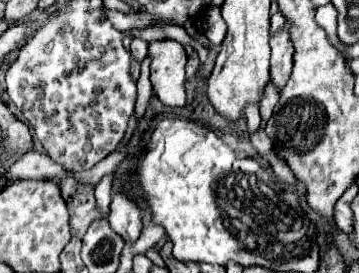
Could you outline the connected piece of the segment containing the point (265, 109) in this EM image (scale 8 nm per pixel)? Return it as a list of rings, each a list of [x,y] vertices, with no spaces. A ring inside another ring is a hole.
[[[268,84],[266,86],[266,92],[264,92],[264,98],[262,98],[262,102],[260,102],[260,116],[262,116],[262,120],[266,122],[270,116],[272,116],[272,110],[274,110],[274,106],[276,106],[276,102],[278,102],[278,92],[276,92],[276,88],[272,86],[272,84]]]

